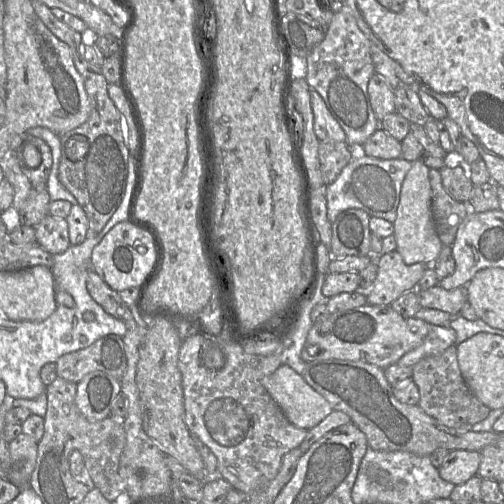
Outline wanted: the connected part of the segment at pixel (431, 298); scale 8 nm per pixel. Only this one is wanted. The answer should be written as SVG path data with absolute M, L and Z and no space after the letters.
M436 285L419 290L418 301L422 308L441 310L455 317L459 315L463 304L467 301L467 294L465 287L446 290Z

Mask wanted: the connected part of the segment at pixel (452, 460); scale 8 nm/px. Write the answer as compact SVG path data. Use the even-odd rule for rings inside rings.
M449 451L438 468L440 478L446 482L460 485L477 475L481 462L481 454L477 451Z

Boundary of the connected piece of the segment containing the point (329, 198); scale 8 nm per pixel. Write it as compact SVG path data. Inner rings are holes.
M355 151L353 159L342 169L336 180L325 186L327 216L332 223L343 211L361 209L371 217L383 218L394 223L400 200L402 182L414 161L403 158L379 159Z

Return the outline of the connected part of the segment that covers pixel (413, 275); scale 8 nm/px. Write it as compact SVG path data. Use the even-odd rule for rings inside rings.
M395 250L376 257L378 274L367 292L370 305L391 305L403 293L417 288L426 268L423 263L407 265Z

